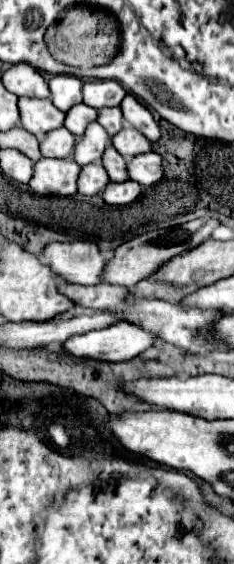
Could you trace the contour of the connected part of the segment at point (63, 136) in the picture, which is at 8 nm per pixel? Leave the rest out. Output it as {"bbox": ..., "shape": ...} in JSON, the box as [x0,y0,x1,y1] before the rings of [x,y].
{"bbox":[40,127,76,157],"shape":[[[66,127],[46,133],[44,141],[40,143],[44,157],[72,157],[72,147],[76,147],[76,137]]]}

